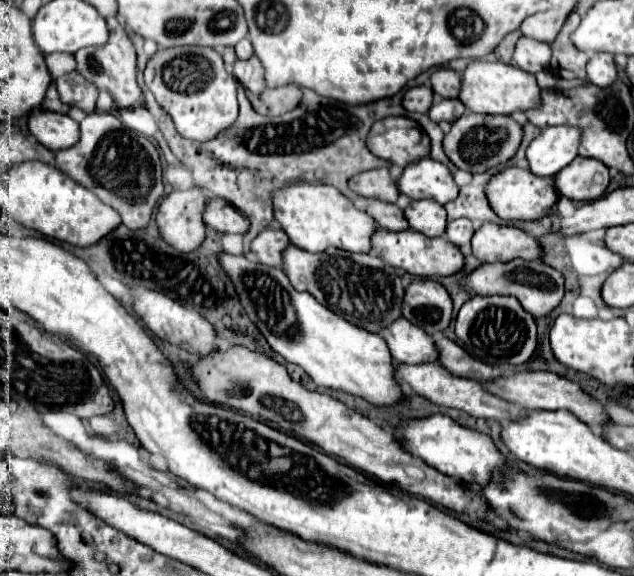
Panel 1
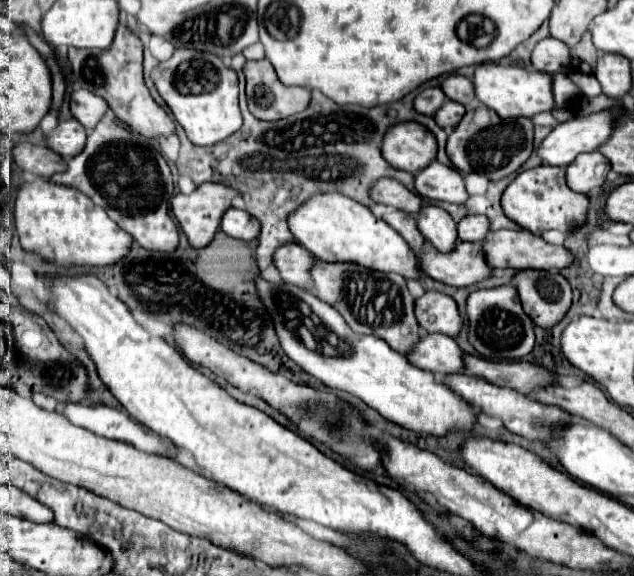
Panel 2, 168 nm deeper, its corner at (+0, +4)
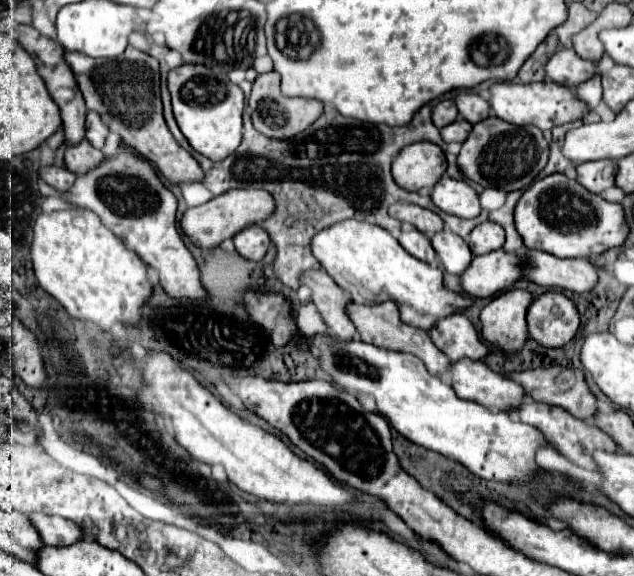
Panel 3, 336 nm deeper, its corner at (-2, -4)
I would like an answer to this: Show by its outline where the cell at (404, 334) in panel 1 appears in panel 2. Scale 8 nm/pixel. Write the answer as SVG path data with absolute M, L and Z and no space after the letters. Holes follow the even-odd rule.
M424 334L414 344L412 352L406 354L408 362L438 376L456 374L464 368L462 350L456 340L444 334Z

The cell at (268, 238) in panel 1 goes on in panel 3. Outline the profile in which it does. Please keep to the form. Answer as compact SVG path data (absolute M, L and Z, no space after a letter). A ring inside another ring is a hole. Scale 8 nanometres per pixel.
M324 272L304 274L302 284L314 292L314 304L322 314L330 334L342 342L356 338L356 326L348 316L348 306L352 304L350 294L346 294L338 284Z

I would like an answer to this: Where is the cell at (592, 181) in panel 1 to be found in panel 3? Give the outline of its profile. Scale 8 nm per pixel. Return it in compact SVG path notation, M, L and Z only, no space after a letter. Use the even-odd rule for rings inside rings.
M592 160L576 166L578 182L586 186L586 190L602 194L606 188L614 186L614 178L618 172L618 164L614 160Z

